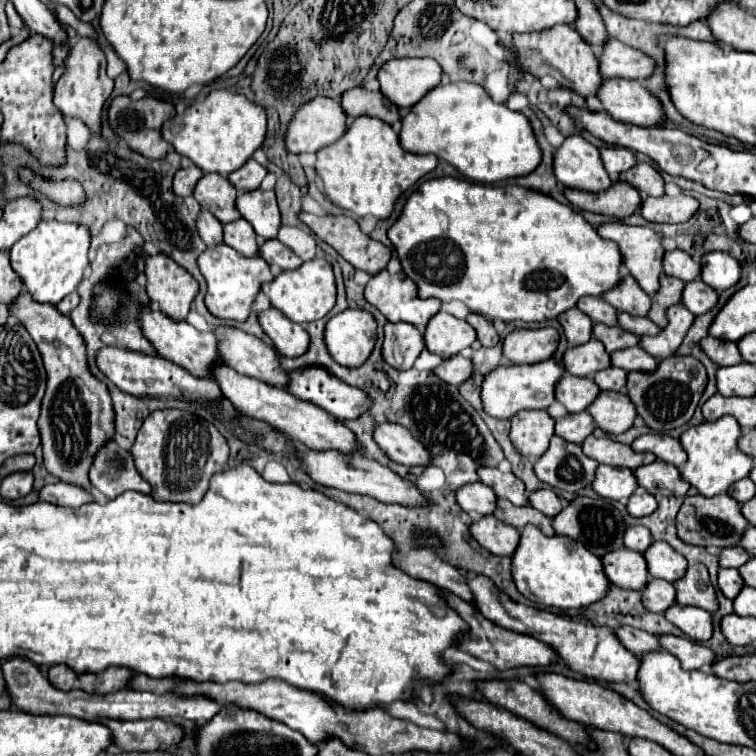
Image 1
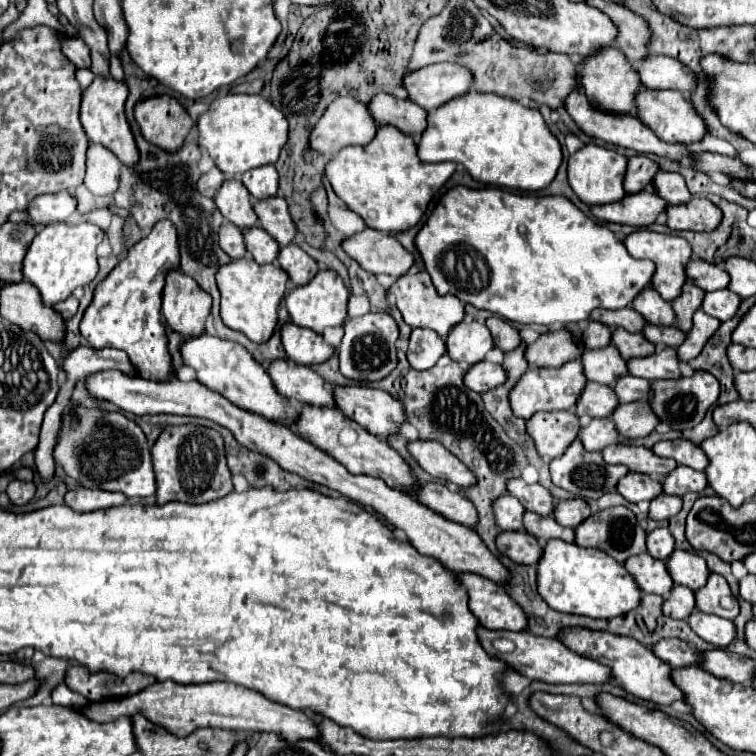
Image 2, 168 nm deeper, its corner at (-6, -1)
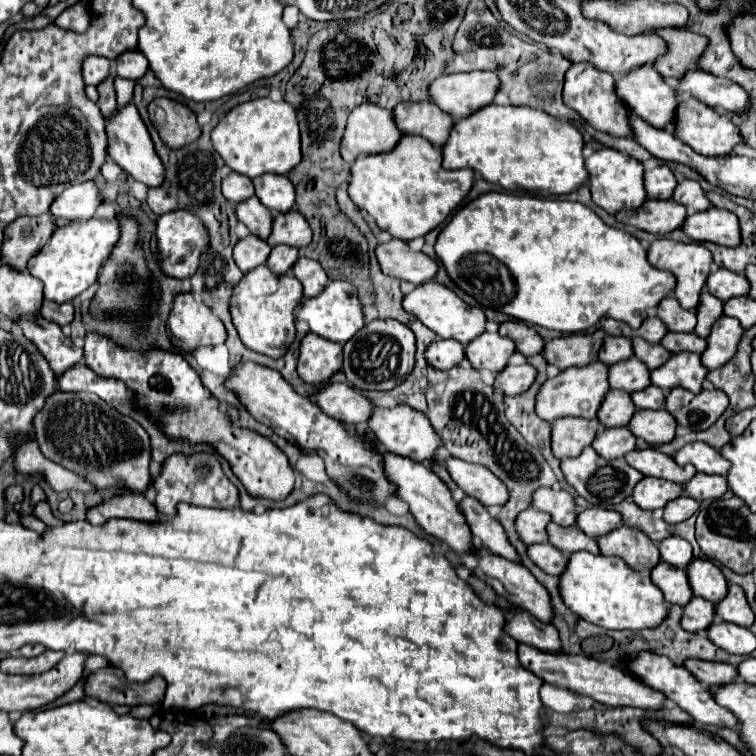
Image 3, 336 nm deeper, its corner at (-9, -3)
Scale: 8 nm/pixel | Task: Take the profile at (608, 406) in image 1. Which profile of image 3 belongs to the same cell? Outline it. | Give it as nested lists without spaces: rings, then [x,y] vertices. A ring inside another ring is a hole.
[[[636,410],[636,416],[632,416],[632,424],[628,424],[628,430],[636,436],[646,440],[650,446],[666,444],[674,438],[676,420],[662,410]]]

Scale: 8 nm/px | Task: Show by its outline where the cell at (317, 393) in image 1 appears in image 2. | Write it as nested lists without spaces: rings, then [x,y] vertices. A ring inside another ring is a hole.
[[[367,386],[335,388],[337,408],[369,430],[373,436],[387,438],[399,432],[399,426],[407,420],[403,402],[389,392]]]

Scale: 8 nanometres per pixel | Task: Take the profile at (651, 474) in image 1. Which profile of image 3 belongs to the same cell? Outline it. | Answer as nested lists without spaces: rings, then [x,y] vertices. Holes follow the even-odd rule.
[[[696,472],[696,476],[692,476],[688,484],[684,484],[684,490],[694,500],[706,500],[706,498],[720,498],[728,490],[728,484],[724,476],[710,476],[704,472]]]

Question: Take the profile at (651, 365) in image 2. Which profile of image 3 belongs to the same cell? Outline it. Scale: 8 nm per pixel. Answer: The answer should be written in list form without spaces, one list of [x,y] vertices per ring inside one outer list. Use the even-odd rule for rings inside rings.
[[[678,352],[678,354],[672,354],[664,366],[650,370],[650,380],[654,386],[660,386],[664,390],[672,390],[680,386],[698,394],[702,390],[706,372],[708,370],[702,366],[700,354]]]

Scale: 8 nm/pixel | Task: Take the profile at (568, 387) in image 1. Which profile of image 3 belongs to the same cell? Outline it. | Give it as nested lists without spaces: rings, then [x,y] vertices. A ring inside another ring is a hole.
[[[608,390],[608,396],[604,396],[604,404],[600,404],[600,412],[596,416],[602,426],[614,428],[614,426],[626,426],[634,412],[636,406],[632,404],[628,392]]]

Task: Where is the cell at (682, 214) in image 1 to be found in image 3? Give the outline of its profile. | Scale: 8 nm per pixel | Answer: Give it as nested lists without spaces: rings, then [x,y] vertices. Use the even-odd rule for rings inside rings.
[[[720,208],[688,214],[682,224],[682,232],[694,242],[714,242],[722,246],[740,244],[740,226],[736,214]]]

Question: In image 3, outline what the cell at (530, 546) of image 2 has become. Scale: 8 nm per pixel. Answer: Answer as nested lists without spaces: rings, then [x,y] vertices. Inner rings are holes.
[[[548,542],[530,544],[526,554],[538,568],[542,568],[546,574],[552,574],[552,576],[560,576],[560,572],[564,570],[564,564],[568,560],[566,554],[562,554],[558,548],[554,548]]]

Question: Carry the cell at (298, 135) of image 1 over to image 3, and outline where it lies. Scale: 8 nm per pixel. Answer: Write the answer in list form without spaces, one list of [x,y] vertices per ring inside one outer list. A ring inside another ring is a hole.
[[[374,104],[356,106],[346,122],[340,156],[352,164],[360,154],[380,154],[396,146],[402,132],[394,126],[390,110]]]

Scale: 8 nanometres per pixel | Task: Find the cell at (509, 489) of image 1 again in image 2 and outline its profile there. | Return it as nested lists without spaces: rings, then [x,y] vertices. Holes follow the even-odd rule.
[[[509,480],[509,494],[519,498],[523,506],[529,512],[535,512],[539,516],[551,516],[555,510],[557,500],[551,496],[551,492],[541,484],[525,484],[523,480]]]

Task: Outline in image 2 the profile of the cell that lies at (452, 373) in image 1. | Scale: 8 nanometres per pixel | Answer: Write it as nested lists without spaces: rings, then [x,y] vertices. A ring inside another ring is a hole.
[[[479,362],[475,364],[467,374],[465,374],[465,386],[469,386],[471,390],[485,394],[491,388],[497,388],[501,384],[507,382],[507,372],[499,363]]]

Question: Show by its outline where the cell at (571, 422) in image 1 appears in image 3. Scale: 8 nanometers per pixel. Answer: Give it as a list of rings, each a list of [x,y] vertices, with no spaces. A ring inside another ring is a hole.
[[[626,426],[624,428],[602,428],[600,432],[596,432],[596,440],[592,442],[592,448],[596,450],[598,456],[606,460],[614,460],[634,450],[636,438]]]

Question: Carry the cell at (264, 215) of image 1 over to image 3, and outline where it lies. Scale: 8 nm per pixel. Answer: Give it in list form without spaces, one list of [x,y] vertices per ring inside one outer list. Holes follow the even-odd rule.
[[[288,210],[274,216],[272,234],[266,242],[270,246],[288,244],[294,248],[302,248],[302,246],[308,246],[310,240],[312,240],[312,230],[304,220],[304,216],[300,216],[300,212],[296,210]]]

